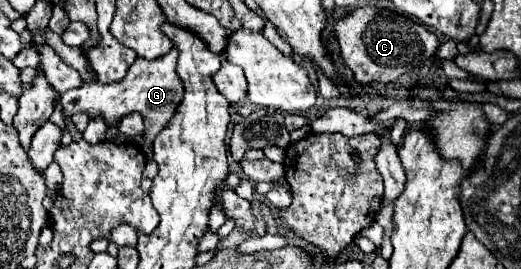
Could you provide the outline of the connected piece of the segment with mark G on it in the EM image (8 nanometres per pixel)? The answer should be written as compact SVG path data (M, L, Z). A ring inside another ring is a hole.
M170 50L164 58L156 58L154 62L146 62L142 58L136 58L132 68L128 70L126 78L112 84L100 84L90 82L82 84L76 90L68 90L66 94L58 96L58 104L62 108L62 116L70 118L74 114L86 114L90 120L104 116L126 116L130 112L140 112L146 124L142 150L152 160L152 142L154 136L168 124L168 118L172 118L176 106L180 104L180 80L176 78L176 50Z

